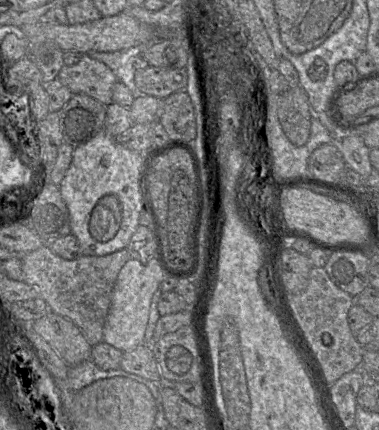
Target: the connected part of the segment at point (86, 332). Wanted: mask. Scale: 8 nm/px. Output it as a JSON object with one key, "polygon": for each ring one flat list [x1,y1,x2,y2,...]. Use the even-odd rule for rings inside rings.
{"polygon":[[47,244,21,256,23,281,38,290,49,311,71,320,91,346,103,341,103,326,117,276,130,259,127,249,103,256,82,255,66,260,56,255]]}

